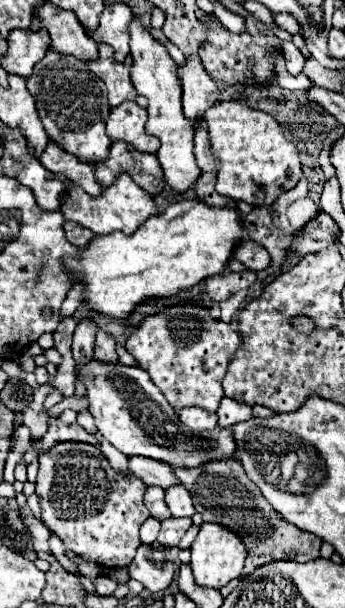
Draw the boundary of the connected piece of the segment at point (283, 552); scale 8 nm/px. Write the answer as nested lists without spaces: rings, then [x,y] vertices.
[[[237,458],[211,460],[209,464],[201,464],[201,468],[173,468],[173,474],[189,490],[193,498],[193,506],[203,516],[205,522],[223,524],[247,540],[249,554],[245,560],[243,576],[251,574],[253,568],[273,560],[309,562],[319,558],[321,538],[309,532],[301,532],[301,528],[289,524],[279,512],[275,512],[271,504],[265,502],[259,488],[253,486],[251,480],[245,476],[241,462]]]

